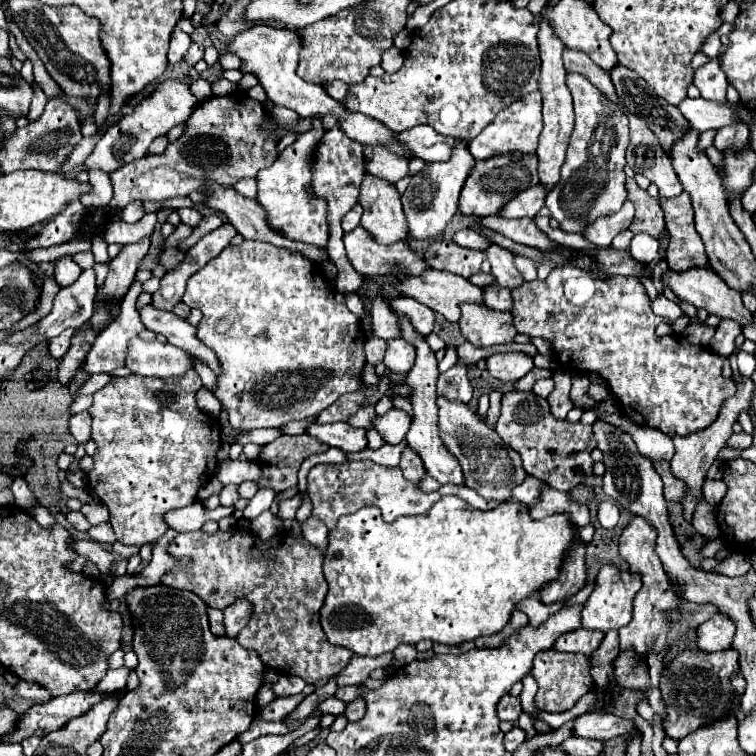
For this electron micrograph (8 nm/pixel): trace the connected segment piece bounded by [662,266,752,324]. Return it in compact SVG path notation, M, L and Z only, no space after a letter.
M708 266L690 268L686 272L668 270L666 274L662 274L662 284L666 288L670 288L680 300L684 300L696 308L704 308L708 314L714 314L718 318L730 318L730 320L736 320L738 324L746 324L752 320L752 314L742 304L742 294L728 288L724 284L724 280L720 280L720 276L716 276L716 272L712 272L712 268L708 268Z

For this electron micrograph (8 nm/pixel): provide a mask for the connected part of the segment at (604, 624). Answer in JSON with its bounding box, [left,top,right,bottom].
[582,564,642,632]

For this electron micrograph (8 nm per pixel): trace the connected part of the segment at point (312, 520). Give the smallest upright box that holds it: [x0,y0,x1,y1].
[300,516,328,552]

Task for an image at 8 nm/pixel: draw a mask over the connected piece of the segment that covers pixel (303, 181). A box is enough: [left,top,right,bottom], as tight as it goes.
[256,116,328,248]

